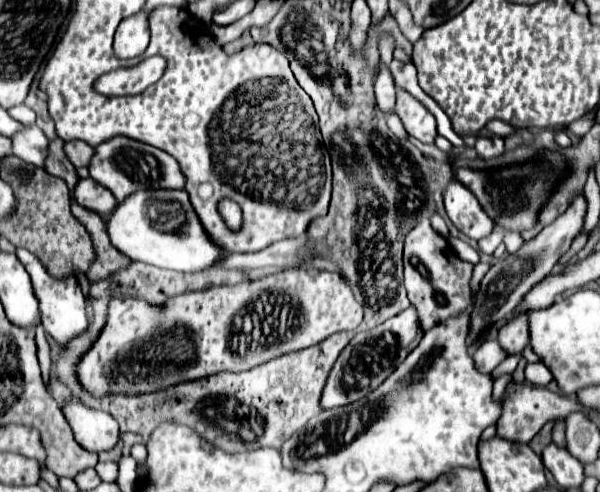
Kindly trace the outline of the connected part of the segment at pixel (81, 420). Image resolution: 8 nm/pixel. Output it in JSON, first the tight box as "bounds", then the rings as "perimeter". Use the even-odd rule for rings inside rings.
{"bounds":[63,396,119,452],"perimeter":[[[69,396],[63,408],[63,414],[75,434],[75,440],[87,450],[101,452],[117,444],[119,426],[111,414],[89,408],[75,396]]]}

